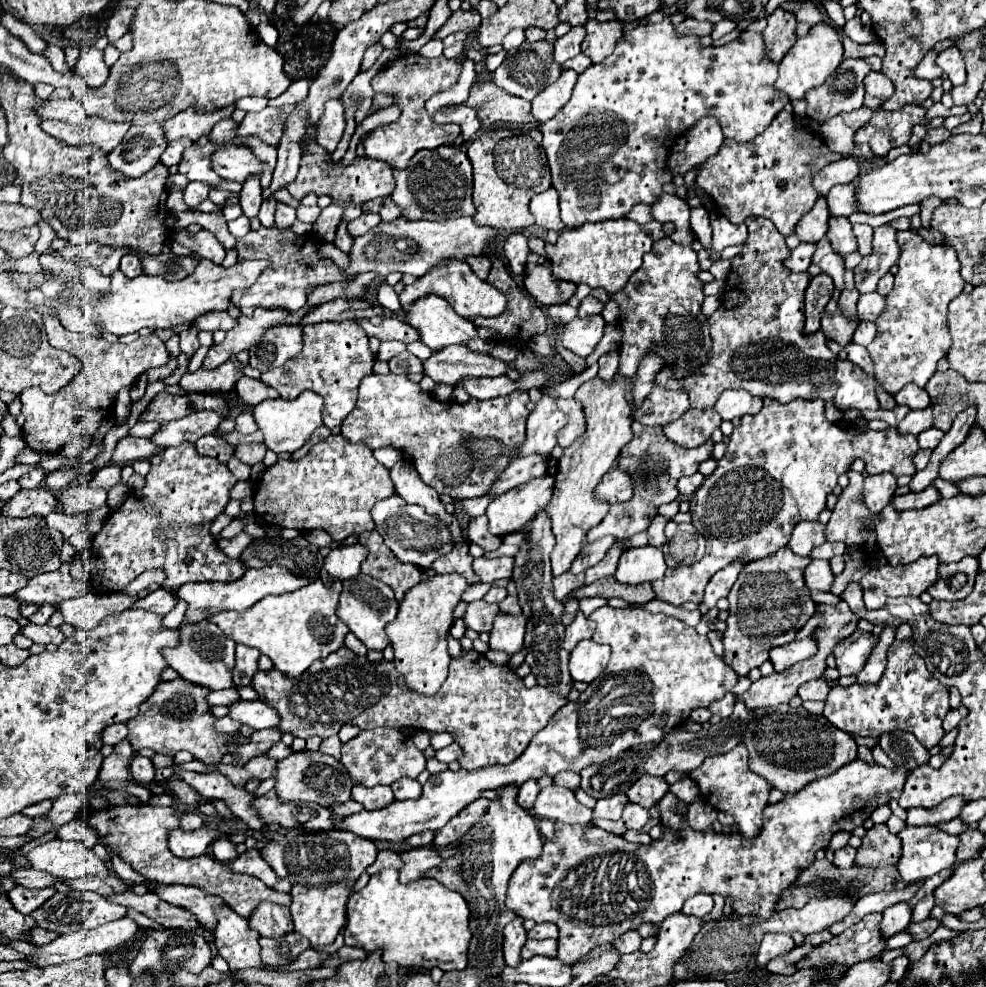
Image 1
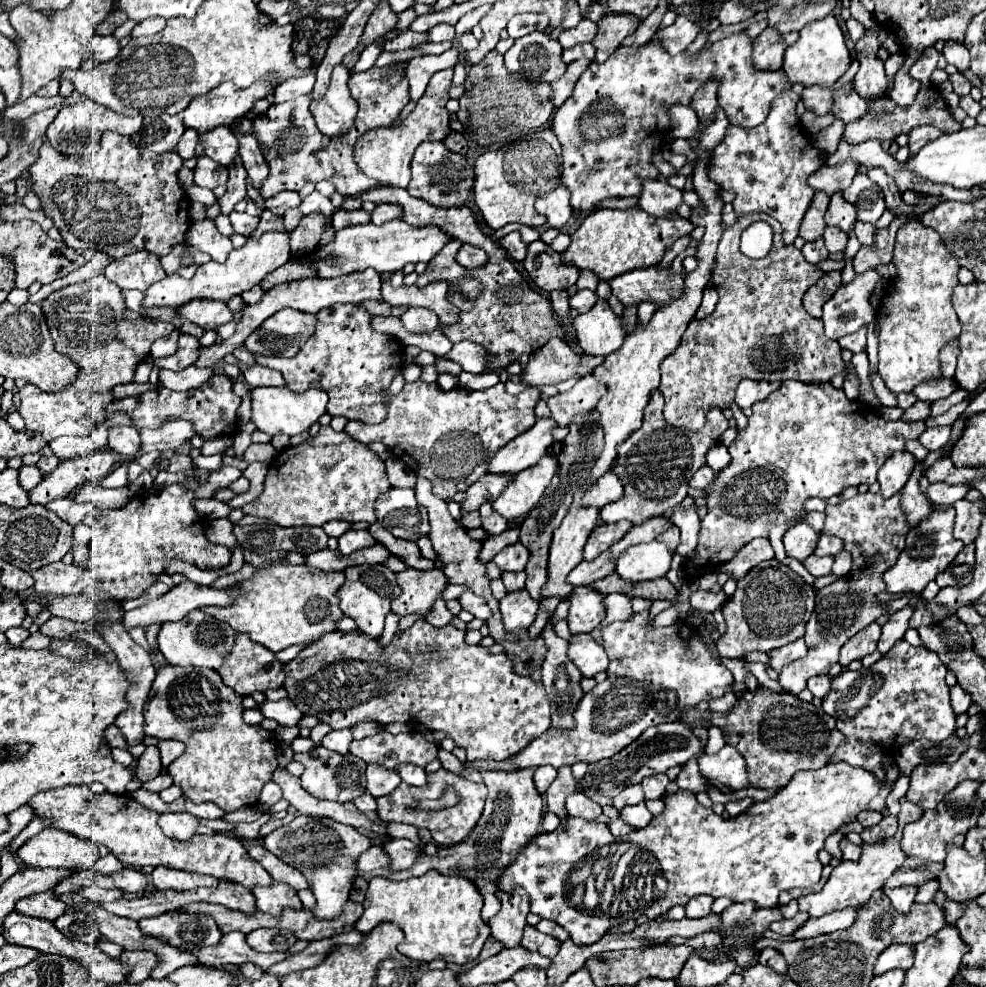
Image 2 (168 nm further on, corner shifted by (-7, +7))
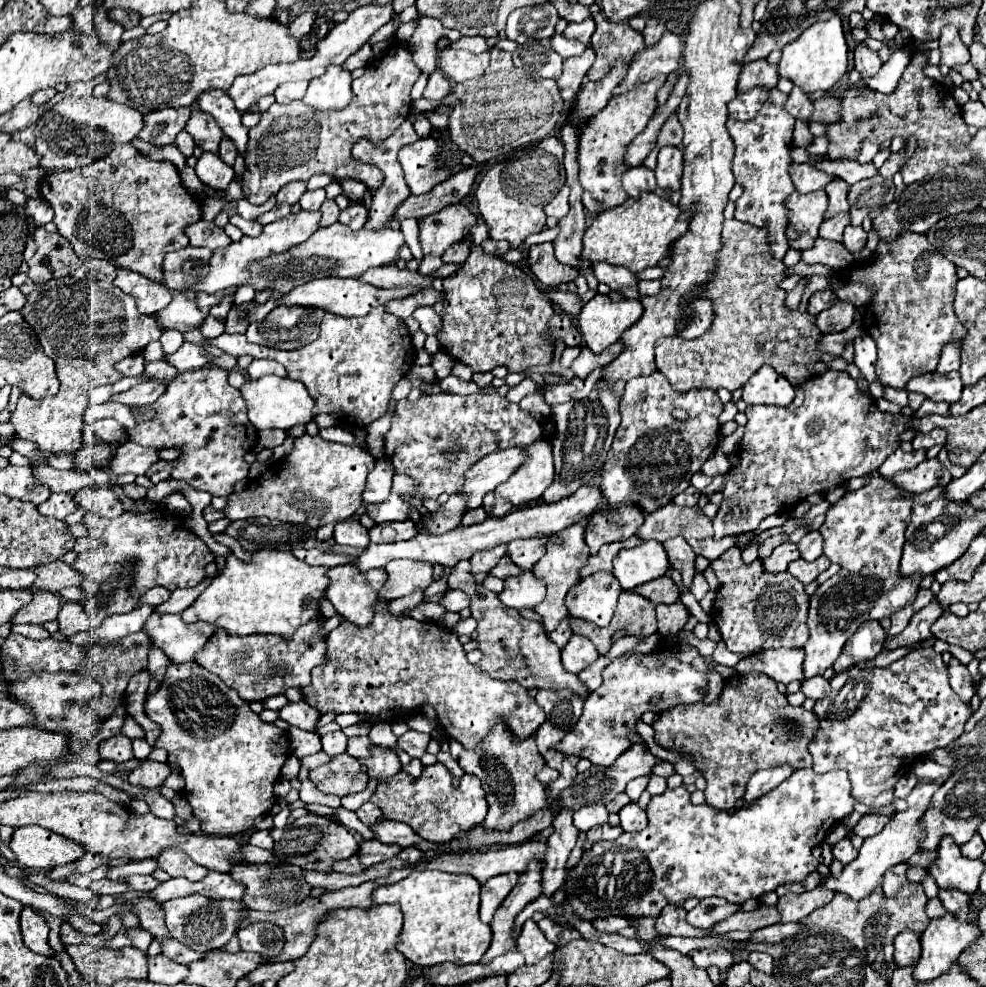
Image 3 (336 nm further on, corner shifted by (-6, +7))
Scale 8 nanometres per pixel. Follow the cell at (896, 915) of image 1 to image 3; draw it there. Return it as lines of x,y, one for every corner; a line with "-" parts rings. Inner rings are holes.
901,863
901,865
897,865
897,867
893,867
891,871
887,871
887,873
885,873
883,893
885,893
887,897
897,897
897,893
901,891
901,887
903,887
903,885
905,885
905,881
907,881
905,871
907,871
907,865
905,865
905,863

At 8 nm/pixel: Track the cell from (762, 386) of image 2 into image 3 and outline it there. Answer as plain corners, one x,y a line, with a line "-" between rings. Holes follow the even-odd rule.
761,367
745,385
743,385
743,401
745,403
773,403
787,407
795,397
795,387
785,381
773,367

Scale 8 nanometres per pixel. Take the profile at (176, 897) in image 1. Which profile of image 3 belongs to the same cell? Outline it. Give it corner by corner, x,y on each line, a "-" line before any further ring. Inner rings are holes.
167,849
165,853
161,853
161,857
157,857
157,863
171,877
185,877
189,881
201,881
207,875
205,867
189,861
185,853
179,853
179,849

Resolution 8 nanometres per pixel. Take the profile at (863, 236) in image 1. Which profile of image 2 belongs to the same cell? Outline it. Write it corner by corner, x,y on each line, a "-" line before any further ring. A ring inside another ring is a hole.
858,221
856,225
854,225
854,235
858,237
858,241
862,243
862,245
872,245
874,243
874,225
870,225
870,223
862,223
862,221

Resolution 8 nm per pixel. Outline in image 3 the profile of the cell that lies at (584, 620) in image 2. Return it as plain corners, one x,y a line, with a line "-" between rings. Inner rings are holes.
595,573
581,579
573,589
569,589
565,605
571,617
585,619
597,627
609,625
621,585
609,573

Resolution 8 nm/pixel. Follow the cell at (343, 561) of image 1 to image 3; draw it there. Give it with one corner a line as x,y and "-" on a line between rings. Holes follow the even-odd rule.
345,519
335,525
333,539
339,545
351,545
351,547
367,547
369,545
369,533
359,523
359,519

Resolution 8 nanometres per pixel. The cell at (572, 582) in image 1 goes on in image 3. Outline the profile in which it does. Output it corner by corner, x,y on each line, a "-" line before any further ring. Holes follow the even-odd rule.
631,537
627,541
621,541
621,543
609,543
609,545
603,545
599,549
597,555
591,555
587,565
579,571
581,577
587,577
587,575
593,575
593,573
599,573
599,571
605,571
605,573
611,573
613,571
613,557
619,553
619,549
623,547
633,547
633,545
639,545
639,539
637,537

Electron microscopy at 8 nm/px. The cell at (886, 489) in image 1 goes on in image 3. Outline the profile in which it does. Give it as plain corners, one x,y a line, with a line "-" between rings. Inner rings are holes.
897,449
897,451
893,451
893,453
885,459
885,463
883,463
881,469
879,469
879,475
885,477
885,479
891,479
893,475
897,475
897,473
901,473
901,471
905,471
905,469
917,467
921,461
925,461
925,449
921,449
921,451
911,451
911,453
903,453
901,449

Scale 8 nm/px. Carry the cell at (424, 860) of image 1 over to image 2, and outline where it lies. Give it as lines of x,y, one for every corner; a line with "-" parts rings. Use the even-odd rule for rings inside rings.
390,839
384,843
384,853
390,857
390,869
392,871
402,871
408,869
416,857
420,857
418,847
414,847
412,841
408,839

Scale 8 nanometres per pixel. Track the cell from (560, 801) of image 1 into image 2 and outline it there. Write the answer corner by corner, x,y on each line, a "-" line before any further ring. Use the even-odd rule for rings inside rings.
582,793
570,795
566,801
566,809
570,817
582,817
582,819
596,819
602,813
602,807

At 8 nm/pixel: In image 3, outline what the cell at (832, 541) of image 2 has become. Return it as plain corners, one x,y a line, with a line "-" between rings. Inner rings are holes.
811,531
797,543
797,547
799,547
803,559
815,561
817,557
823,555
823,537
819,531

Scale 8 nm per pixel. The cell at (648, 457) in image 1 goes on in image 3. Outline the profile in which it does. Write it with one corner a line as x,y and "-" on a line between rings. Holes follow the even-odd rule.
653,373
649,377
637,377
625,385
625,393
621,397
621,425
617,429
615,441
607,453
607,461
603,465
603,481
601,489
607,503
615,509
621,503
635,503
643,513
653,513
673,501
675,495
683,493
689,487
691,475
701,469
705,459
717,449
719,443
719,415
723,413
723,403
719,395
711,389
691,389
689,393
675,393
669,381
661,373
-
673,407
681,407
687,411
685,421
677,421
671,415

